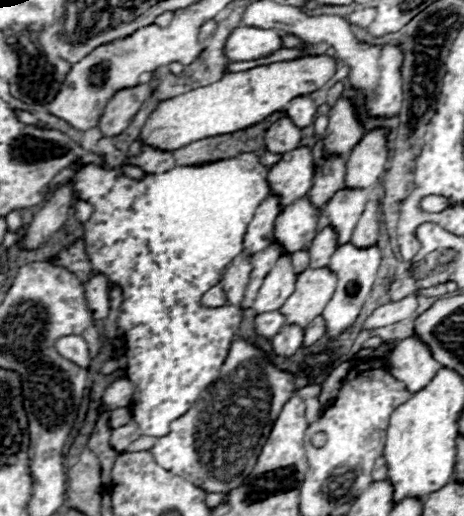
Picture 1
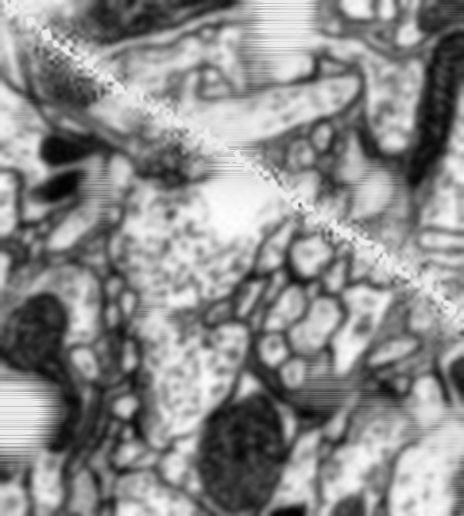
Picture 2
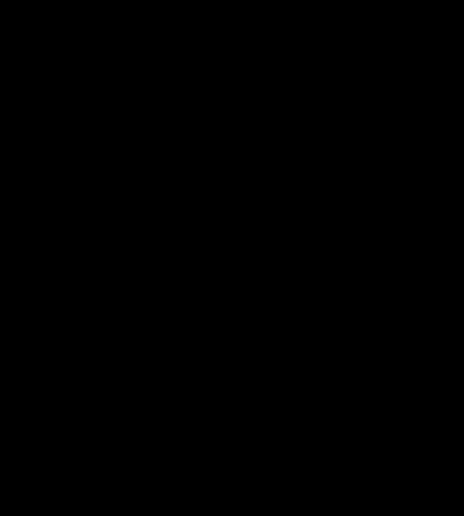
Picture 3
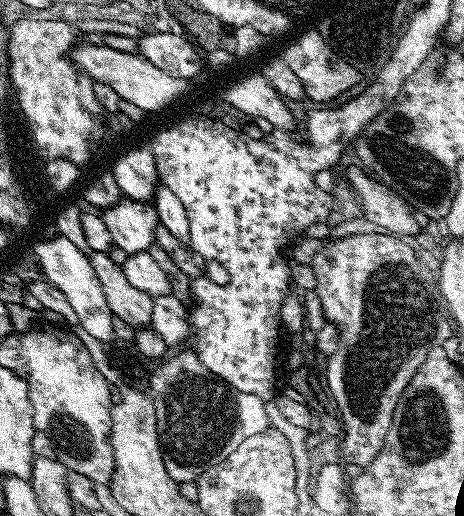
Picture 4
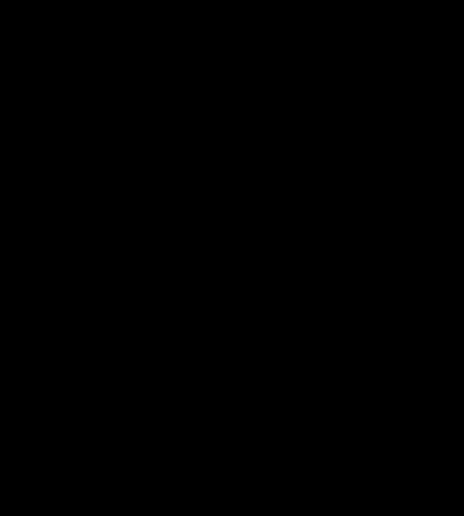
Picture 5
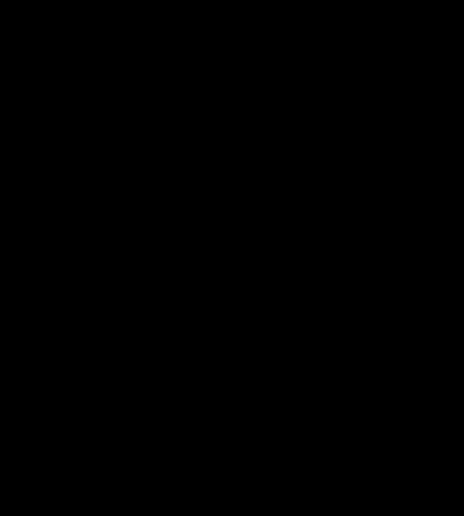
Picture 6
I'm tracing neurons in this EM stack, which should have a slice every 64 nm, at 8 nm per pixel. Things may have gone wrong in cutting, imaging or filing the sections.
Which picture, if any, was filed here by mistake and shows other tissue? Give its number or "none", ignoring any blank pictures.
none

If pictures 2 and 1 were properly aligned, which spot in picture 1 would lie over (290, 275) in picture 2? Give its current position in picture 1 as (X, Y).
(275, 260)

